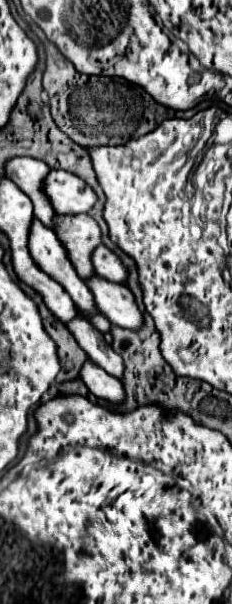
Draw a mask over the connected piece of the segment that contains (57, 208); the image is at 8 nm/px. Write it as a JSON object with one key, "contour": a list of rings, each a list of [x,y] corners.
{"contour":[[[62,170],[48,172],[42,182],[42,192],[50,200],[56,214],[82,214],[88,212],[96,202],[96,194],[90,186],[86,186],[86,182]]]}

